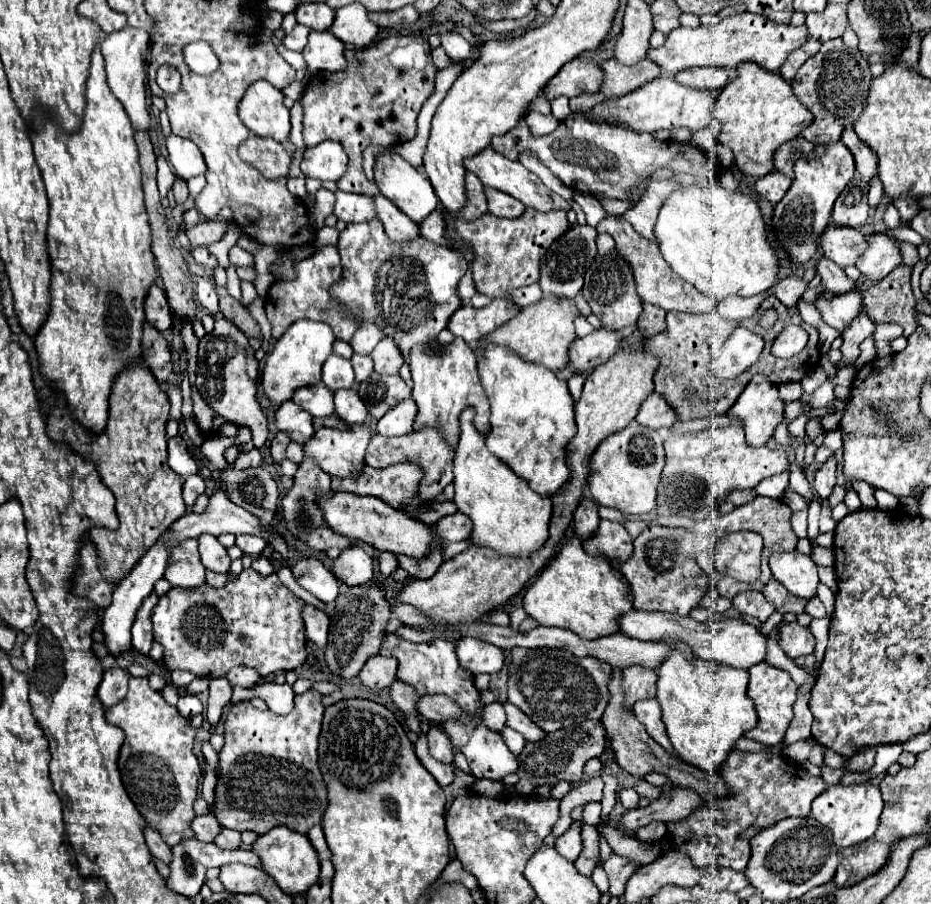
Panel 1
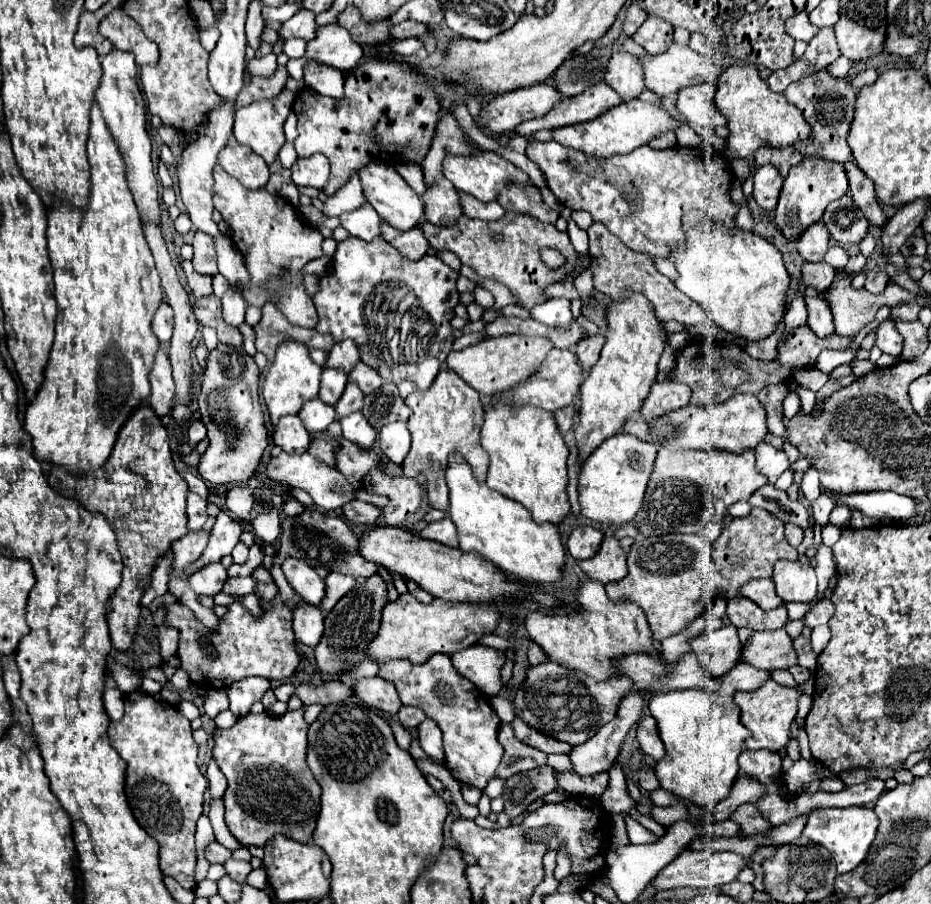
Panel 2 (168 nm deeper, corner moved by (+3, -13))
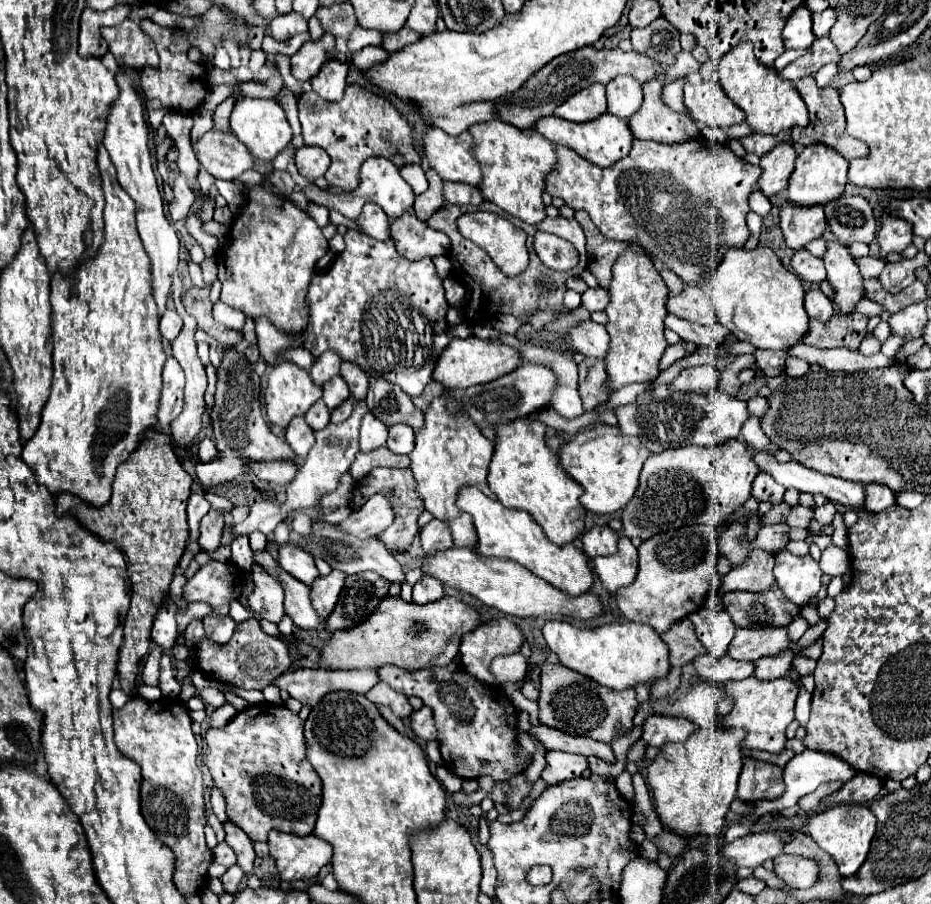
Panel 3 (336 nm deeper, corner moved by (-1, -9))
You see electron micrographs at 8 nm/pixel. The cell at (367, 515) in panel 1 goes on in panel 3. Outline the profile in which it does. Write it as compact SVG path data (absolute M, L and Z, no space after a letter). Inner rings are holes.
M450 548L446 552L438 552L436 556L422 558L422 572L428 576L434 576L436 580L450 584L462 592L472 594L480 602L484 602L490 608L500 610L508 616L548 616L548 614L560 614L570 616L576 620L592 620L594 616L604 612L602 602L596 594L586 592L580 596L568 596L560 592L558 588L546 584L542 578L528 572L524 566L518 566L510 560L496 560L488 556L480 556L478 552L472 552L470 548Z

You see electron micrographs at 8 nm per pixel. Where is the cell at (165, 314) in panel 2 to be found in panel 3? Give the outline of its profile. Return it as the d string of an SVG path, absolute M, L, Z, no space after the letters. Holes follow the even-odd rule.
M166 310L160 318L160 334L164 340L172 342L182 330L182 318L176 314L176 310Z

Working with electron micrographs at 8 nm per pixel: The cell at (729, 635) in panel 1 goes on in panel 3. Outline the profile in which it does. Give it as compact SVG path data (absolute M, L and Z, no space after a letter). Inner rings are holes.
M701 606L688 618L696 628L696 636L704 642L708 652L714 658L722 658L736 632L736 626L730 620L730 614L726 610L718 612Z

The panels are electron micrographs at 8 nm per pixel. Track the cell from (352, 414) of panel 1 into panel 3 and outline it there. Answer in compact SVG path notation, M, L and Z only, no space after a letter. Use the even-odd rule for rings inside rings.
M368 412L360 428L360 450L370 452L374 448L386 446L386 436L388 436L388 426L382 424L382 420L378 420L372 412Z

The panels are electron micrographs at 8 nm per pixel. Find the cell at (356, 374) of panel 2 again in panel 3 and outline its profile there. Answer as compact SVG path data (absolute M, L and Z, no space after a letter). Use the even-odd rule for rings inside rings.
M342 362L342 366L340 366L340 376L344 378L344 382L348 384L348 388L350 388L350 392L352 392L352 396L356 398L356 400L362 400L362 398L366 398L366 392L368 392L368 376L364 374L364 370L362 368L358 368L356 364L352 364L352 362Z

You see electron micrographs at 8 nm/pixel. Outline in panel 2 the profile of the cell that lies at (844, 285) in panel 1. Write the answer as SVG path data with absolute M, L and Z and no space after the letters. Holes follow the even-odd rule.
M820 262L820 264L804 264L802 266L802 280L806 286L814 286L820 294L826 292L826 288L830 288L830 284L834 282L834 276L836 276L836 270L826 264L826 262Z

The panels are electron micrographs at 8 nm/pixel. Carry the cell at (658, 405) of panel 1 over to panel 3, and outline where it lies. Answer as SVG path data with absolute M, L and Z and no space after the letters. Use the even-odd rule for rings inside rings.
M714 366L684 368L670 386L680 392L708 392L718 384L718 370Z

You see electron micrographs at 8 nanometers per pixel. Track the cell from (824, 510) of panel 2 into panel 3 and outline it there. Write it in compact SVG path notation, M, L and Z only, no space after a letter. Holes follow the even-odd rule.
M828 502L828 504L818 506L818 508L814 510L814 520L816 520L820 526L828 526L828 524L832 524L834 514L836 514L836 506L834 506L834 502Z

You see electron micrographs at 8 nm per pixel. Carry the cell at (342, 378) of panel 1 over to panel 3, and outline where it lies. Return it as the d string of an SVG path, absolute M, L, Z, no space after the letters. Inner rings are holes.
M334 376L334 378L324 386L324 396L322 396L322 400L326 402L326 406L328 406L330 410L338 408L338 406L340 406L344 400L348 400L348 398L350 398L350 390L346 388L342 376Z

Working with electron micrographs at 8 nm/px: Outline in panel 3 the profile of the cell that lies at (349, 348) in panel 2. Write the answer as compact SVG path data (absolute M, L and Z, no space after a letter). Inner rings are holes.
M324 352L324 356L318 358L318 362L310 368L310 378L314 380L314 384L318 386L324 386L330 378L334 378L338 374L338 368L340 368L340 358L336 352Z

